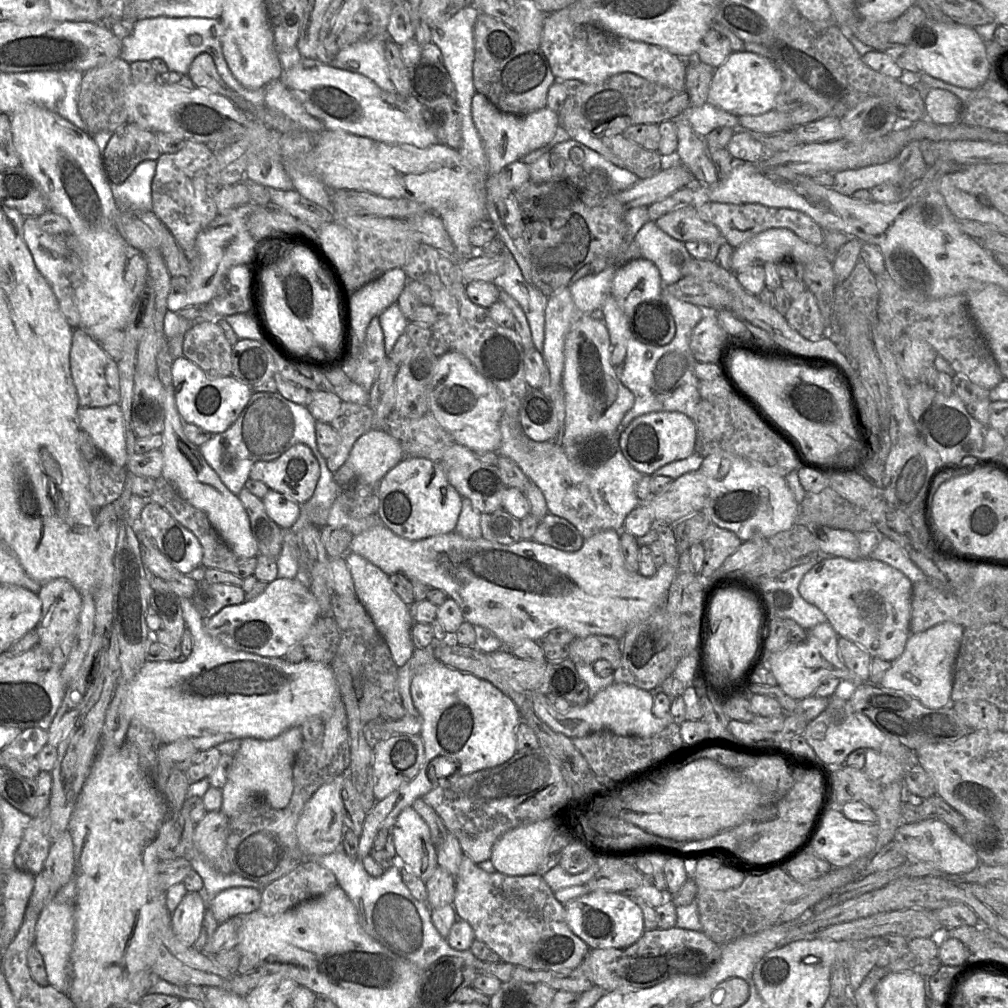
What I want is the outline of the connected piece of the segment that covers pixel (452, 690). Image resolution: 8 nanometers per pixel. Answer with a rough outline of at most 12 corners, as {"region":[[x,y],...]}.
{"region":[[415,648],[398,671],[438,785],[508,761],[519,708]]}

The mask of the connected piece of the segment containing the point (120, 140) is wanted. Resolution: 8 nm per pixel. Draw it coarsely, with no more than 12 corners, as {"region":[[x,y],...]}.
{"region":[[130,123],[102,151],[110,184],[160,157],[153,131]]}

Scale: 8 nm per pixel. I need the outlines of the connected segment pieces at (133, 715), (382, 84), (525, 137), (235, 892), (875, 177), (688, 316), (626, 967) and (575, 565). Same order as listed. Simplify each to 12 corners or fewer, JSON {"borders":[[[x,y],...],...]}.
{"borders":[[[213,639],[115,688],[160,745],[271,740],[340,694],[329,663]],[[384,40],[340,48],[330,66],[359,73],[397,93]],[[472,99],[488,163],[487,192],[512,192],[506,167],[548,143],[547,106],[524,116]],[[228,888],[208,899],[222,923],[258,911],[262,892]],[[894,160],[833,173],[833,188],[852,197],[896,178]],[[666,292],[673,340],[647,345],[610,294],[599,309],[634,403],[694,417],[701,401],[690,337],[705,310]],[[646,930],[590,949],[568,974],[475,960],[473,978],[543,983],[577,995],[699,975],[719,945],[701,931]],[[378,522],[348,551],[442,590],[503,647],[621,640],[677,574],[628,571],[620,531],[564,552]]]}

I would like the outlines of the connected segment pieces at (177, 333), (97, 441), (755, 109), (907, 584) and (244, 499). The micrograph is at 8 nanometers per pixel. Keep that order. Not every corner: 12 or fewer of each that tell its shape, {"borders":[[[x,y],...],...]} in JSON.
{"borders":[[[201,307],[166,312],[164,335],[174,359],[183,356],[184,334]],[[119,404],[79,407],[79,428],[115,465],[126,467]],[[732,52],[707,102],[737,117],[775,109],[782,77],[770,59]],[[871,557],[825,558],[801,579],[839,637],[893,662],[913,582]],[[245,488],[237,496],[249,516],[258,554],[278,558],[284,529],[262,499]]]}

